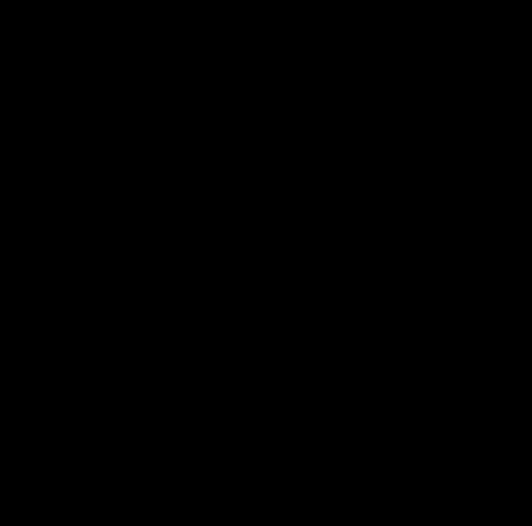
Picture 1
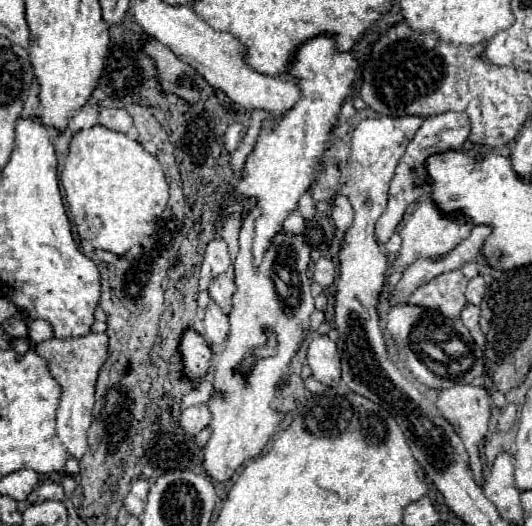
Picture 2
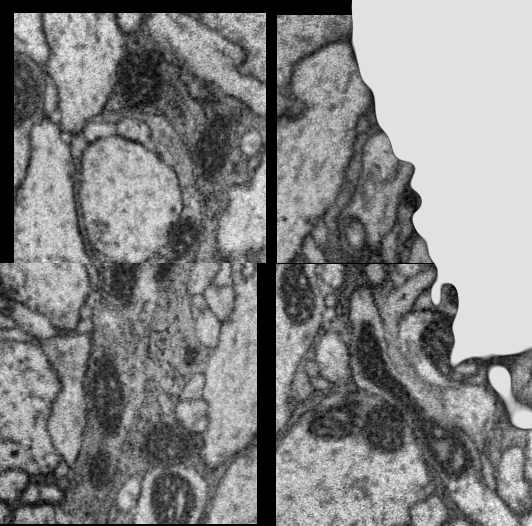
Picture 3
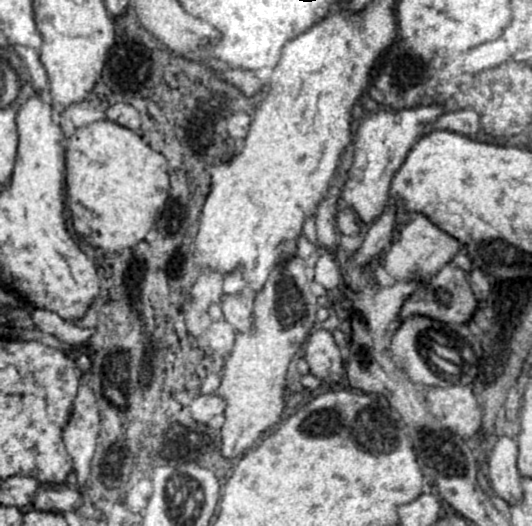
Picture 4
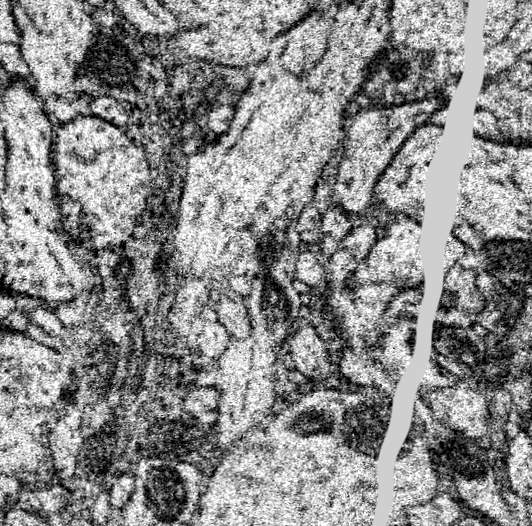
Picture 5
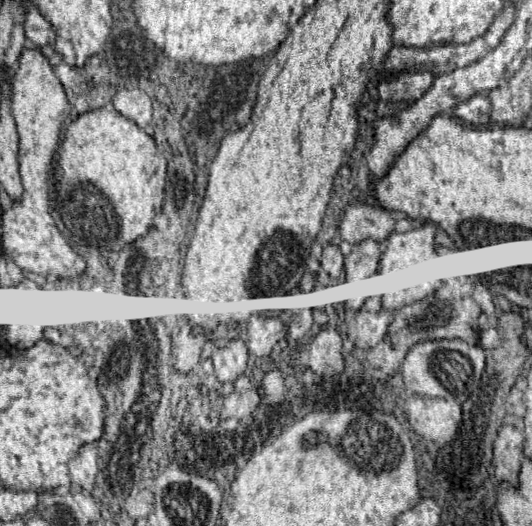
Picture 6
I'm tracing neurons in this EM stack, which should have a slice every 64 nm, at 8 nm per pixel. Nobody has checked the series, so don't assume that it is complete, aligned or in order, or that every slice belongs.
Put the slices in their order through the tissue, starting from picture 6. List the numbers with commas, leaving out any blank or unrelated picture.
6, 5, 4, 3, 2

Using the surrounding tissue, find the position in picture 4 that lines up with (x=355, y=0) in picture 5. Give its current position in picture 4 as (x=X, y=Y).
(x=365, y=2)

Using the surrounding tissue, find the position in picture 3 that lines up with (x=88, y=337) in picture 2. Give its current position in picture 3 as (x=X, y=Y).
(x=78, y=335)

